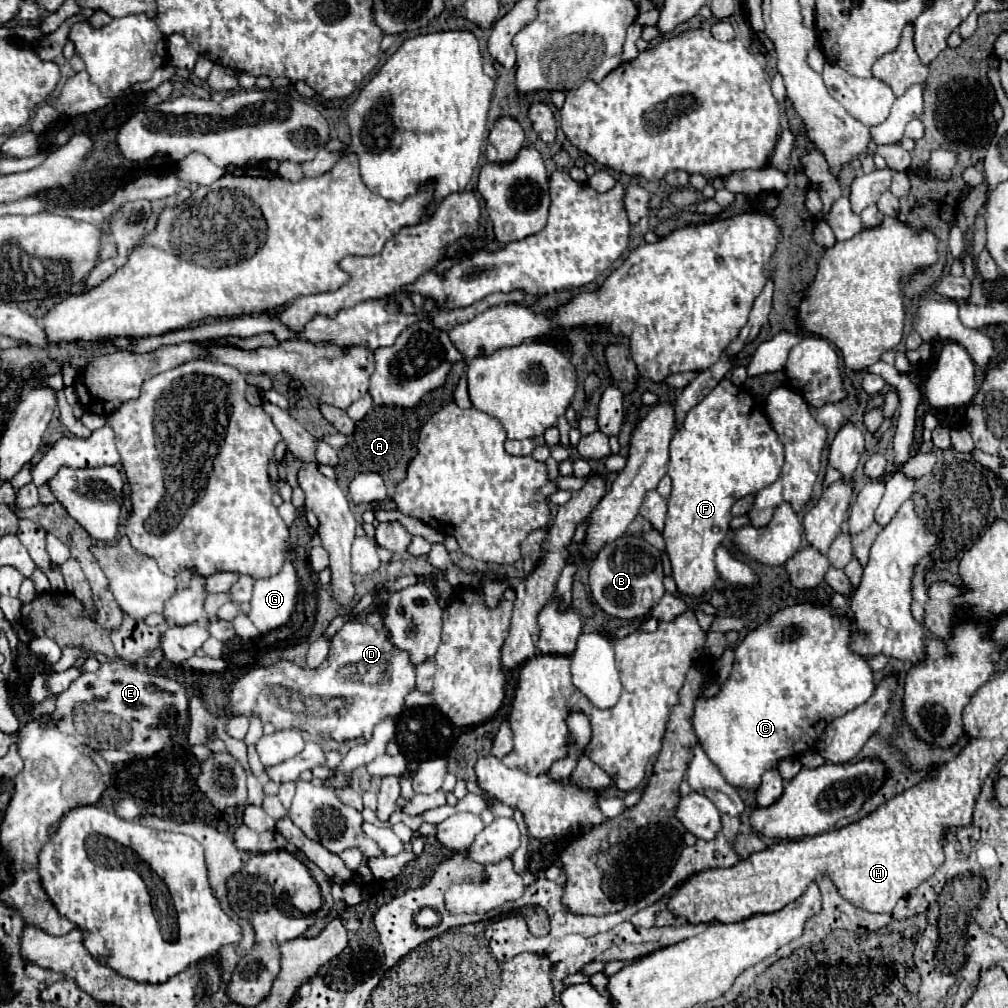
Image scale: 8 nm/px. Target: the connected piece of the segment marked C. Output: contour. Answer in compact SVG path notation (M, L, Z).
M830 601L784 607L744 637L734 651L730 677L714 697L698 697L690 717L702 749L728 783L734 783L738 789L756 791L764 771L778 767L782 759L812 751L832 719L868 701L874 693L874 675L868 659L850 649L850 637L852 619L836 613Z

